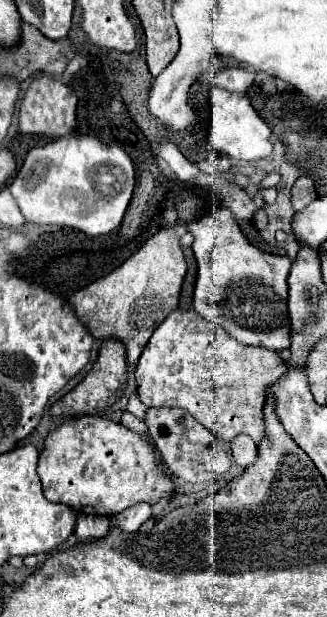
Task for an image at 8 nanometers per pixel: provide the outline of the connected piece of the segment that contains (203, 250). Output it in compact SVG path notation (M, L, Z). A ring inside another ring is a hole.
M226 207L212 208L198 221L190 223L188 231L196 237L192 249L198 263L194 311L220 325L240 343L276 351L288 349L290 317L286 279L292 261L286 255L272 255L250 245Z

